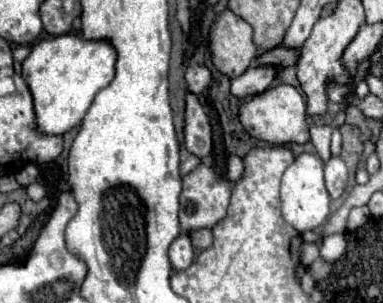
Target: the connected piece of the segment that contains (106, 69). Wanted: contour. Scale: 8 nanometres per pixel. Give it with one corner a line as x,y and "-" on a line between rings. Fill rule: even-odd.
62,34
34,44
30,56
22,62
22,78
32,92
40,132
64,134
80,126
94,96
114,80
116,56
114,46
106,38
86,40
76,34

